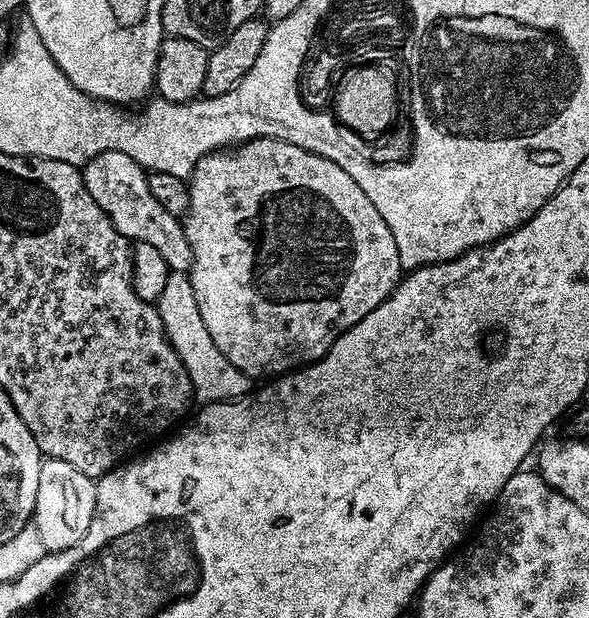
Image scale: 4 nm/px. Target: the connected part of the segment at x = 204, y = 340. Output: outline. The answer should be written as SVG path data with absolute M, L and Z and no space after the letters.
M169 276L157 309L167 338L173 344L177 356L181 356L181 364L185 364L189 372L194 397L198 401L200 398L200 403L229 402L248 393L245 375L235 366L227 365L225 356L221 356L221 348L217 348L217 344L213 344L213 336L209 336L209 328L205 328L205 320L201 320L201 312L197 312L197 300L193 296L190 277Z

